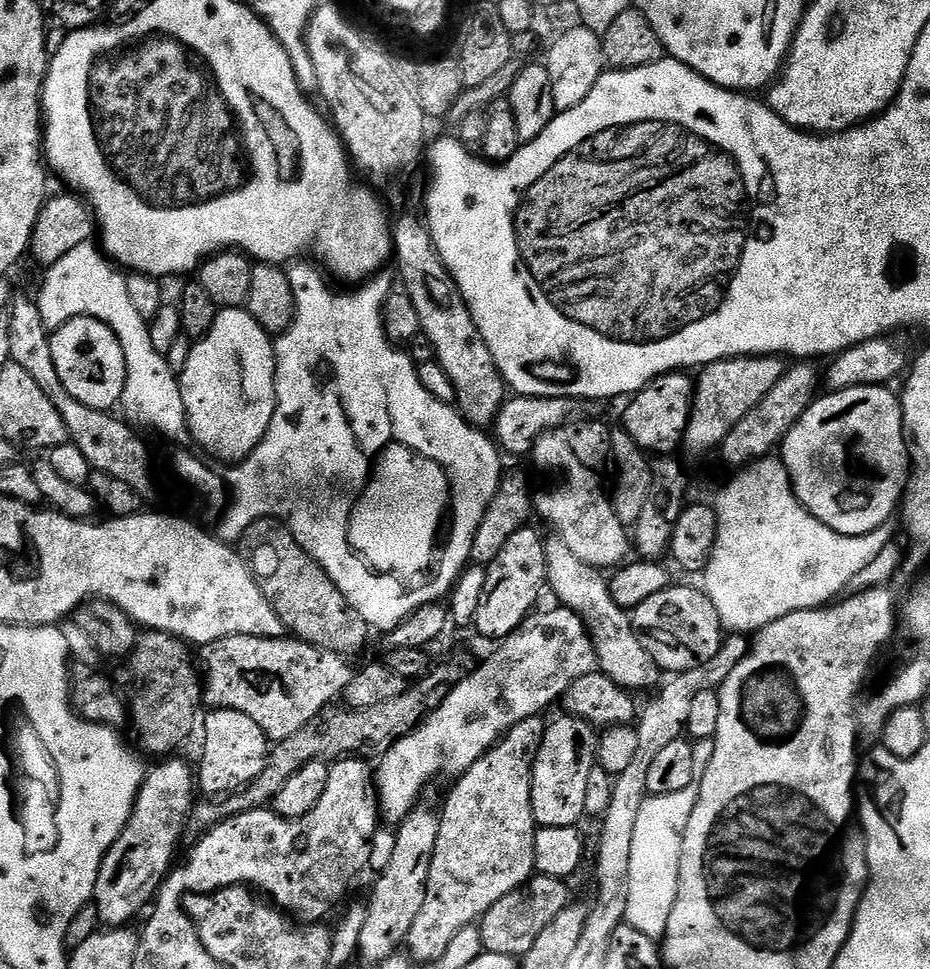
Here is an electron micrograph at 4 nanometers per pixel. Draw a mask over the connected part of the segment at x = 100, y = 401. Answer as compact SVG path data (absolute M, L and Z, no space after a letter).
M79 316L73 320L65 319L60 327L51 333L50 349L52 351L51 364L54 366L58 378L62 378L62 386L66 386L68 393L79 404L101 410L112 410L112 407L117 407L124 387L125 367L119 345L114 343L109 329L105 325L85 316Z

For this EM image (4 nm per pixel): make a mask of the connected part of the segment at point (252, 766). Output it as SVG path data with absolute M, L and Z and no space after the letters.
M218 708L207 713L204 720L204 745L200 748L198 784L208 792L231 793L243 789L262 774L270 755L270 742L264 731L241 712Z

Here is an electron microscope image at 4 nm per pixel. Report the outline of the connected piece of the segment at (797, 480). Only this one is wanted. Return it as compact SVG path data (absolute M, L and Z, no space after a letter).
M859 385L821 395L784 435L784 443L778 449L778 456L784 459L784 468L788 471L792 495L815 520L842 536L861 536L885 527L887 520L897 515L904 487L908 485L910 461L904 419L897 393L890 389Z

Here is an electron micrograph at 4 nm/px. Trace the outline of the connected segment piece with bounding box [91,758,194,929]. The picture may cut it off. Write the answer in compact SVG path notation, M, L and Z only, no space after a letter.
M164 758L159 761L157 768L147 769L144 781L136 791L132 813L118 838L110 846L108 853L102 858L96 885L92 891L91 903L96 909L97 921L105 929L122 928L133 923L132 919L140 911L147 909L153 903L154 897L173 867L172 855L180 844L180 835L184 832L184 815L191 813L194 808L192 800L192 784L194 788L194 772L187 768L177 758Z

